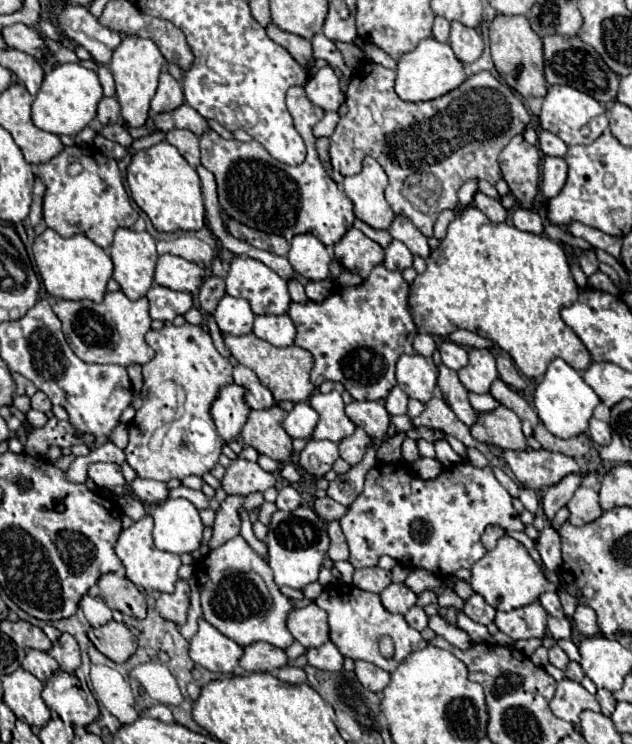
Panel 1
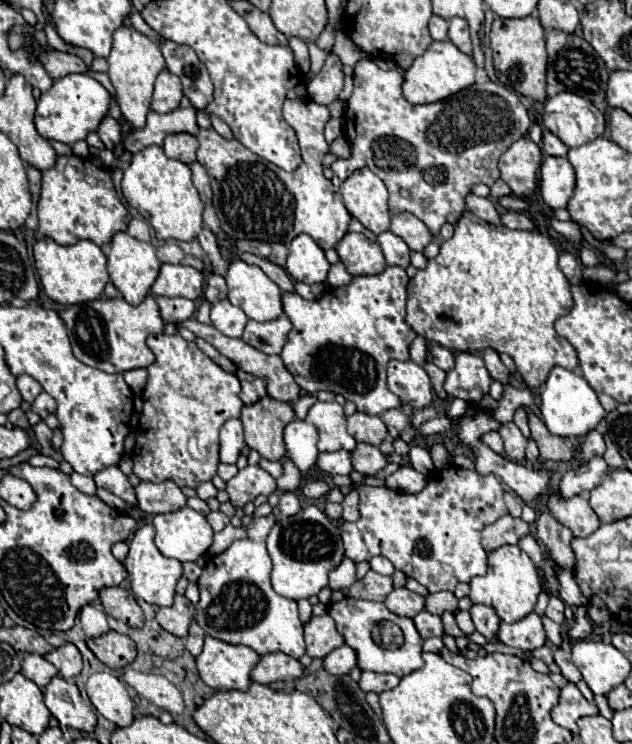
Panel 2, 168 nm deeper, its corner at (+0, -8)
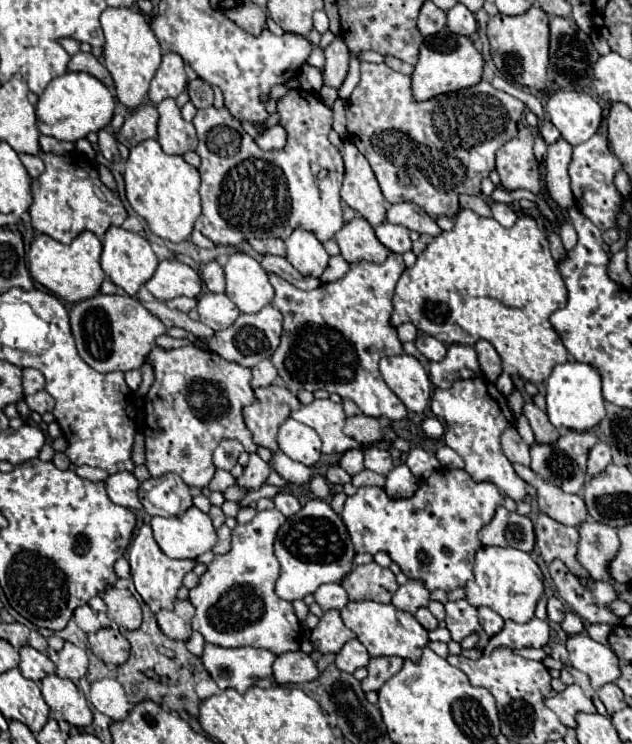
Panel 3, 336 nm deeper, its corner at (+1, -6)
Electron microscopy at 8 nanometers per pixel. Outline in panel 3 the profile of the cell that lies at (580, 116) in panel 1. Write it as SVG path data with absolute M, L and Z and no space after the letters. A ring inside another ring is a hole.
M559 90L547 100L545 112L571 146L589 140L601 124L601 106L585 92Z

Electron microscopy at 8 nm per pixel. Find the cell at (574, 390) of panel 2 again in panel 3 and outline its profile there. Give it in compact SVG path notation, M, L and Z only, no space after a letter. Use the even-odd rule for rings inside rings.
M581 362L557 364L545 382L547 416L555 428L591 430L605 418L605 400L601 396L601 378L593 366Z

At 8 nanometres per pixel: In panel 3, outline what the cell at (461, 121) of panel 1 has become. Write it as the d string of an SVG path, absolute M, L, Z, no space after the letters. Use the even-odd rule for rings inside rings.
M361 62L361 82L347 100L347 136L369 160L389 204L413 202L433 220L439 216L453 218L459 212L459 194L481 194L479 184L495 170L495 152L505 140L515 138L523 108L525 104L521 100L495 90L487 80L471 88L443 94L443 98L417 102L411 94L409 76L391 70L387 64Z

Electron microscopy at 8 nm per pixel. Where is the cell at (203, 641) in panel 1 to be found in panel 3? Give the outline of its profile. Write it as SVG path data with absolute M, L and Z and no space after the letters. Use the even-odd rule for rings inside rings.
M205 644L201 660L221 690L233 688L245 694L247 688L255 686L259 678L273 676L271 664L275 660L275 654L251 646L223 648L217 644Z

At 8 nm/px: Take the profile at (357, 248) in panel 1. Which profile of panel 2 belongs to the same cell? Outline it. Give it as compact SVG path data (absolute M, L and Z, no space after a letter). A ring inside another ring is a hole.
M346 232L336 244L336 252L352 276L380 274L386 268L386 260L378 242L372 242L358 232Z

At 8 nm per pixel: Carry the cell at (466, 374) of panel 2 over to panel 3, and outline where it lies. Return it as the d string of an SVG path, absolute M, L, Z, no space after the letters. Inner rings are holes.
M451 344L443 362L431 362L429 378L435 388L449 388L457 380L479 378L481 368L473 346Z

